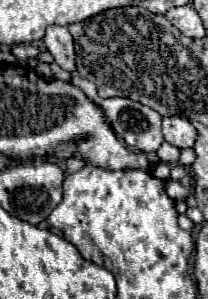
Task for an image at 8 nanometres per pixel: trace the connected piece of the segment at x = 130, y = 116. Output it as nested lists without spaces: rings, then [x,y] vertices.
[[[123,97],[103,99],[101,107],[111,121],[113,131],[127,143],[129,149],[153,153],[161,147],[163,133],[161,115],[157,111]]]

